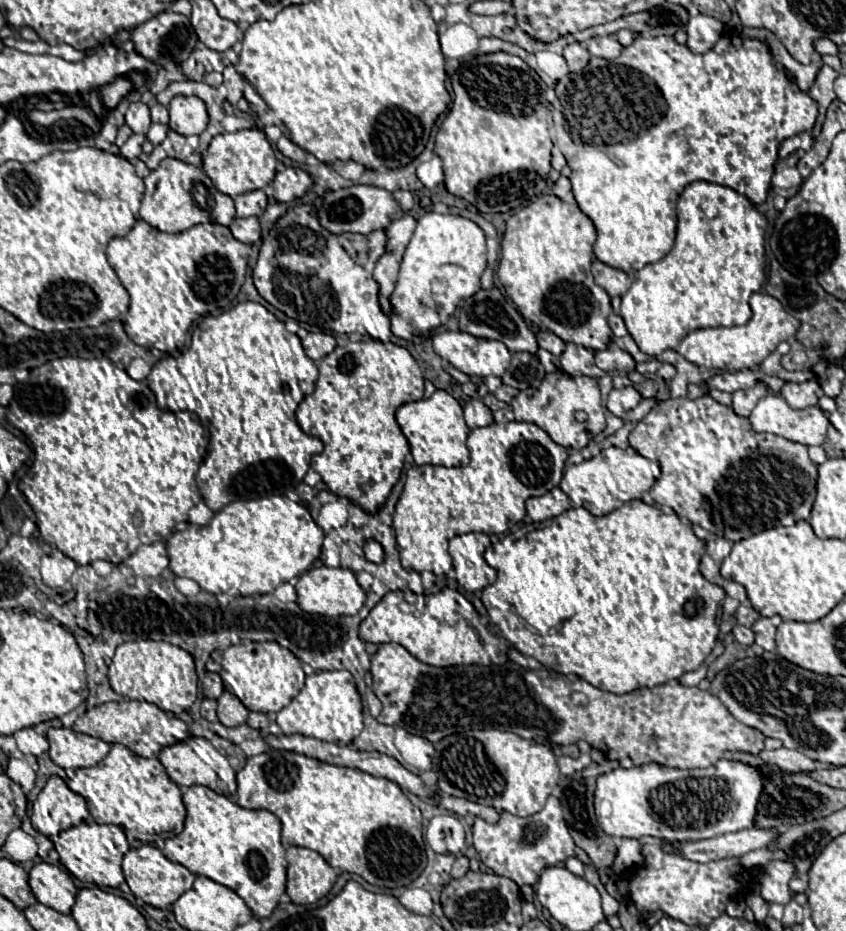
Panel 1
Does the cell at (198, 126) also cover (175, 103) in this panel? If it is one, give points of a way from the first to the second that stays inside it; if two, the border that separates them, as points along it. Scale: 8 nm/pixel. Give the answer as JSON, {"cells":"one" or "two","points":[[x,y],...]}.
{"cells":"one","points":[[189,122]]}

